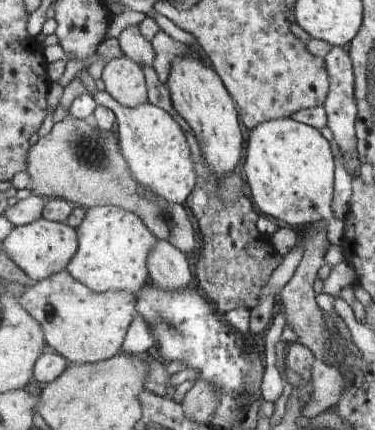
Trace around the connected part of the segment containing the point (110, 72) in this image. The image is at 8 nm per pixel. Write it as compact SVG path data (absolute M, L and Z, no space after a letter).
M127 55L107 62L103 79L106 91L123 106L138 108L149 103L145 72Z

